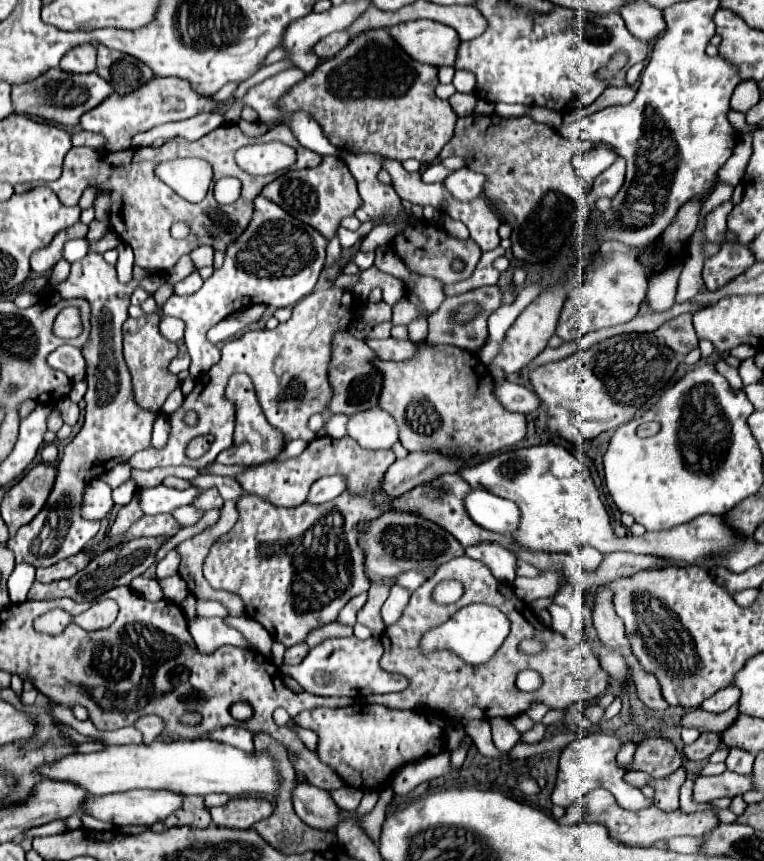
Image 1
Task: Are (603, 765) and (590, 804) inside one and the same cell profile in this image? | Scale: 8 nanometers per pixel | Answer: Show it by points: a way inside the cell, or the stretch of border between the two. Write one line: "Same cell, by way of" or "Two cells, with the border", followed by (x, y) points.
Two cells, with the border (568, 810), (576, 806), (577, 803), (580, 803), (585, 795), (591, 794), (591, 791), (598, 788), (609, 791), (619, 807), (630, 810)

